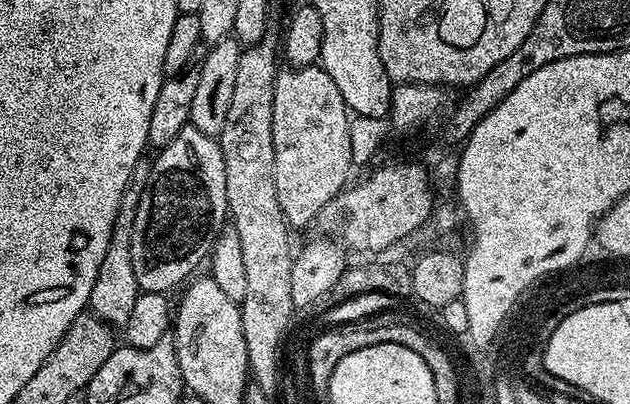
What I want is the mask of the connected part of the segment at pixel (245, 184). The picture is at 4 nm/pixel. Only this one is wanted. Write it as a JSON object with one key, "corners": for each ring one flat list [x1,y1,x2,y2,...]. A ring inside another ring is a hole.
{"corners":[[274,29,267,30,266,36,260,42,247,46,240,57,240,65,236,65,236,86,232,92,232,105,228,105,228,118,224,120,224,129,221,135,217,136,218,143,222,146,224,153,224,177,226,178,226,209,232,225,240,233,240,249,244,256,244,270,248,280,248,293,244,301,240,304,243,319,244,341,247,342,247,361,249,372,258,374,263,387,272,388,274,386,275,369,275,347,278,345,279,335,286,324,286,317,290,310,295,308,292,301,292,265,296,254,295,248,290,248,291,228,288,226,284,213,280,209,280,201,276,201,276,177,274,176,274,142,272,141,272,105,274,104,274,82,280,70,280,35]]}

